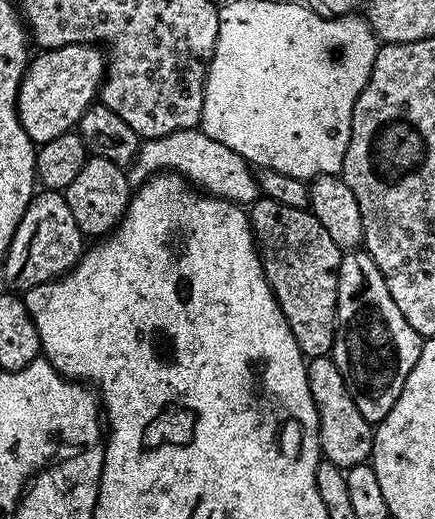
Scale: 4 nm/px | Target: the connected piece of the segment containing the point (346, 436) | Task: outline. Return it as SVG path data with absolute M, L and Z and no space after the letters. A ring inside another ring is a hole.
M331 355L314 356L308 360L308 381L314 406L318 410L320 450L323 459L334 462L334 466L345 470L354 467L355 464L365 463L372 455L374 428L366 422L366 418L362 418L358 406L354 406L354 398L350 398L350 390Z

